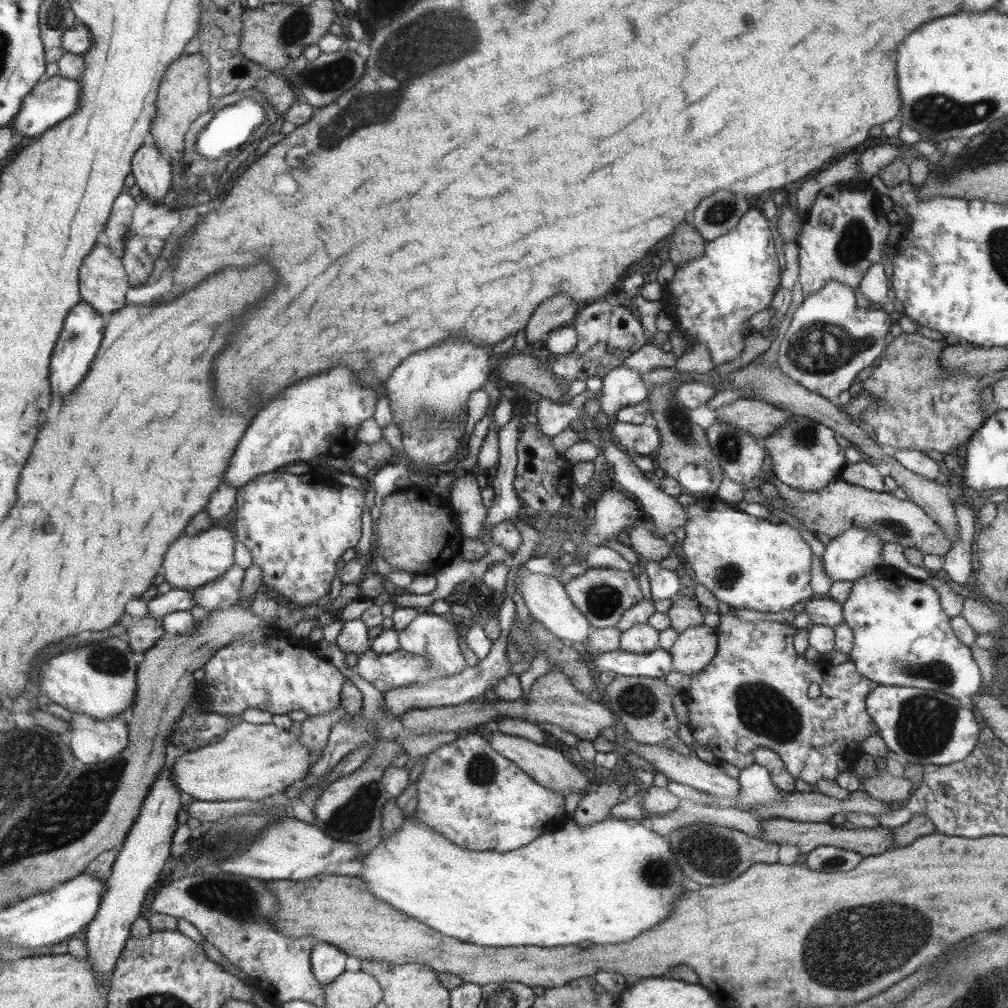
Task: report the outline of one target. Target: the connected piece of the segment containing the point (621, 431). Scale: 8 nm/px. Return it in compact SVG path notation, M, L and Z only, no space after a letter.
M649 421L639 425L615 422L607 428L617 438L622 449L647 457L659 447L660 439L655 426Z

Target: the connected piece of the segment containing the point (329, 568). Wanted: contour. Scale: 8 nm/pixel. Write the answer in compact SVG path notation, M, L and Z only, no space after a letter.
M310 471L303 475L287 474L286 472L274 472L260 474L249 481L246 485L239 487L235 492L235 538L244 544L251 556L251 564L259 565L261 569L261 584L265 584L268 590L273 588L281 596L285 596L291 606L310 606L320 604L327 597L329 584L333 580L333 574L337 570L337 558L347 550L358 544L361 535L361 512L364 507L363 494L357 489L341 485L336 482L331 475L323 474L320 471Z

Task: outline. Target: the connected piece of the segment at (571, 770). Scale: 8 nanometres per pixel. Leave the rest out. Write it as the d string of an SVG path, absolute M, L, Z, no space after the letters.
M503 733L492 735L487 741L503 758L510 759L511 762L514 762L527 775L530 775L535 782L555 791L558 795L565 797L565 795L572 792L576 792L579 795L588 794L589 790L587 791L586 788L590 788L591 780L569 762L569 760L565 759L561 755L562 752L539 745L538 743L529 742L524 738Z

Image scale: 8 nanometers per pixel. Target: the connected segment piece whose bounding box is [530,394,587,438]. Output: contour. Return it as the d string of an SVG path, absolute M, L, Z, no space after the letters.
M587 394L573 396L565 406L556 406L554 402L541 396L530 396L530 401L534 398L537 402L537 425L541 428L543 435L554 438L564 429L568 429L571 421L580 419L580 412Z

